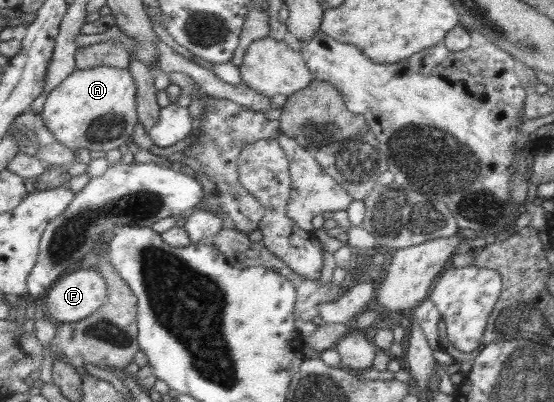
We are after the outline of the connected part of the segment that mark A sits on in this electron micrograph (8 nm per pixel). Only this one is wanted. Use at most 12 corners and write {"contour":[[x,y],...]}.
{"contour":[[127,68],[75,69],[40,117],[67,147],[111,151],[139,123]]}

